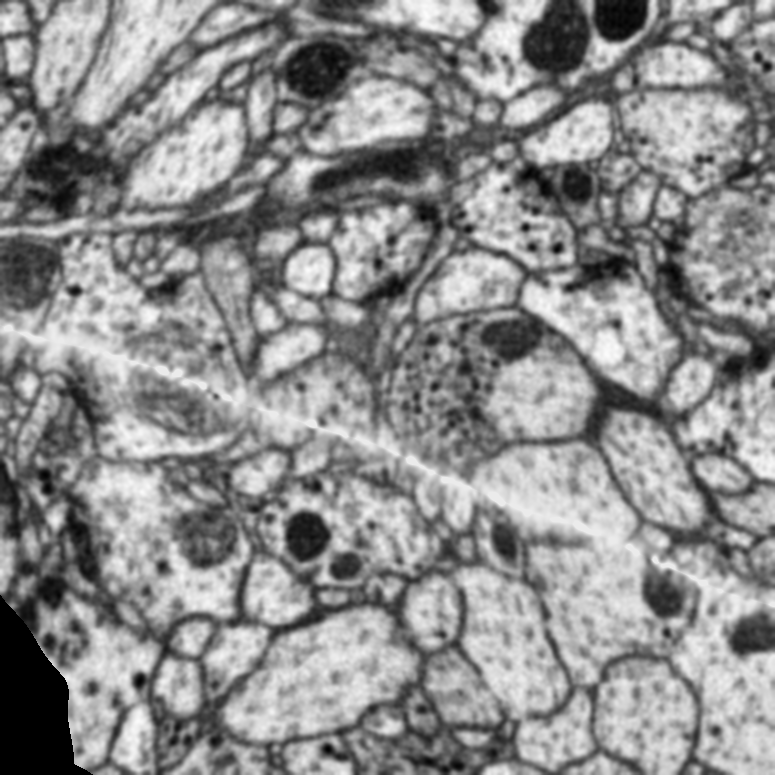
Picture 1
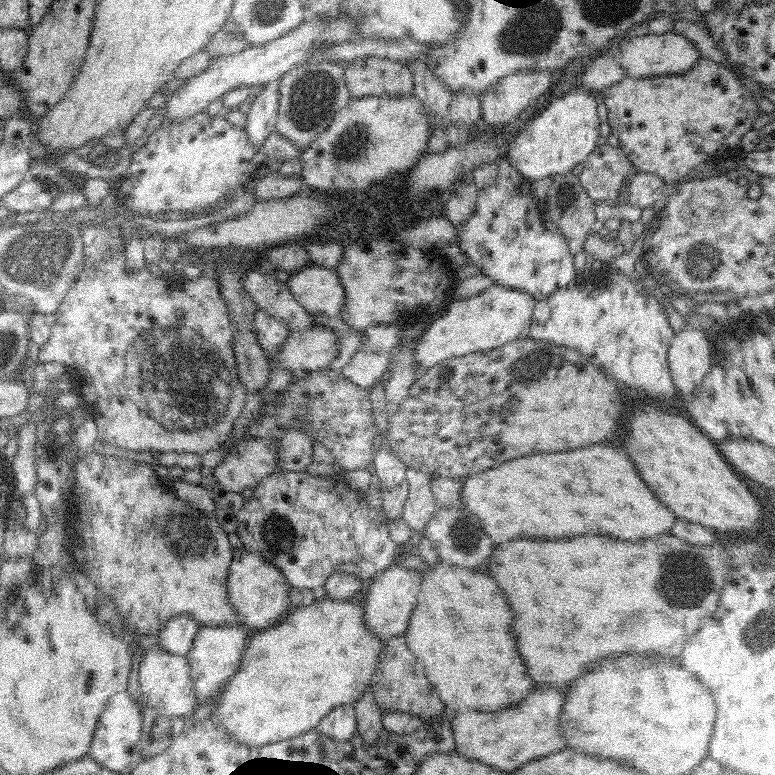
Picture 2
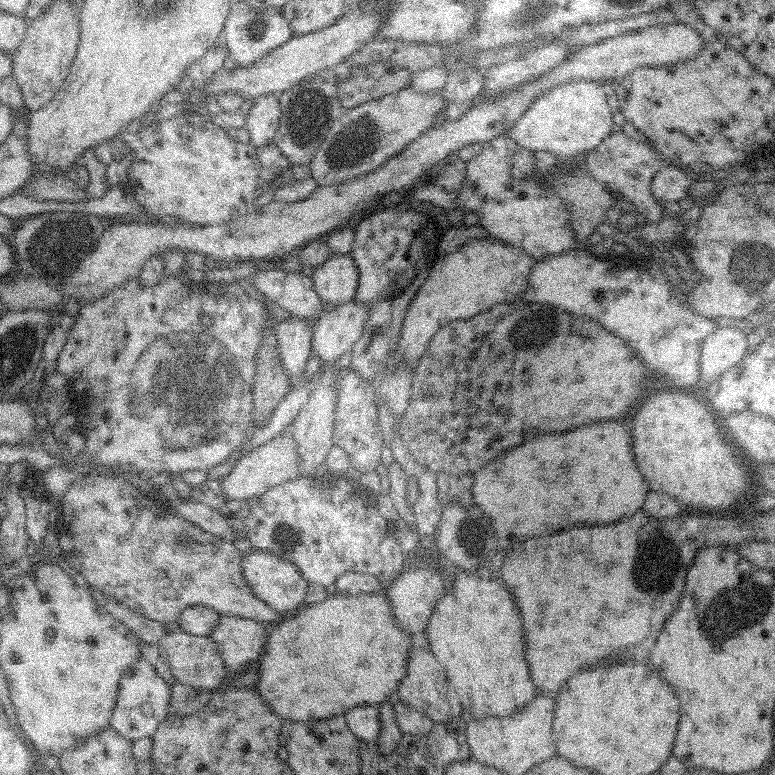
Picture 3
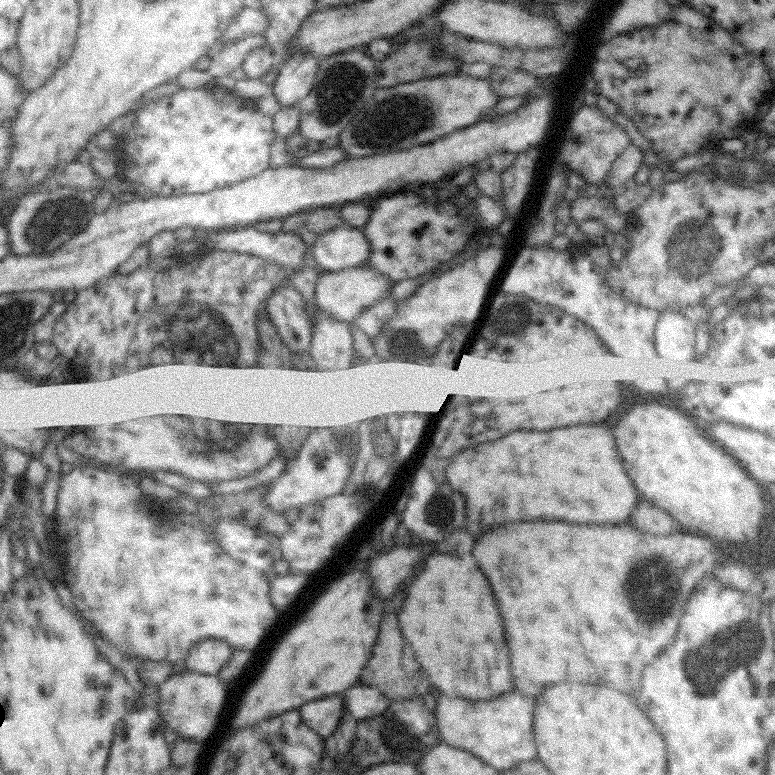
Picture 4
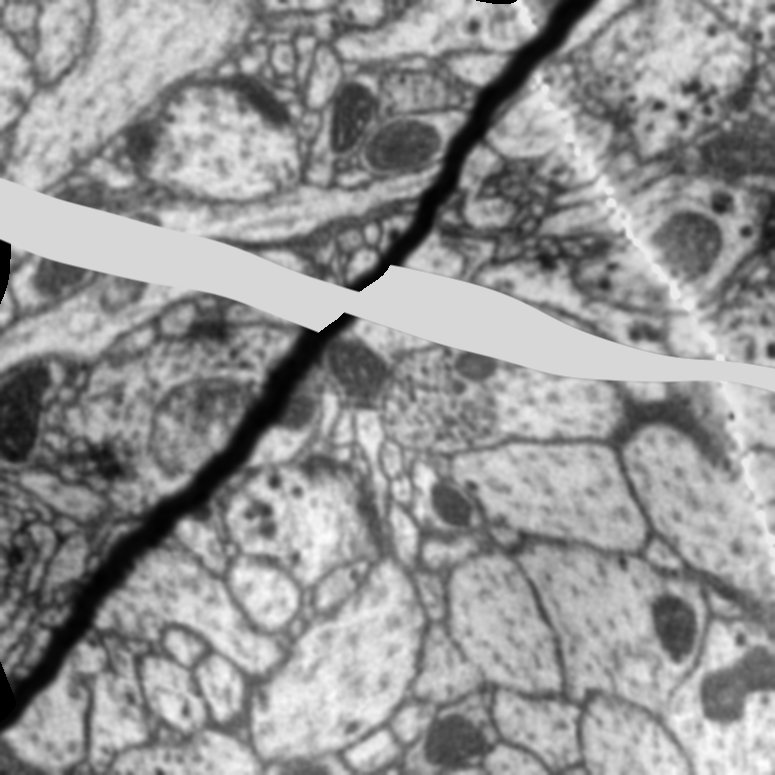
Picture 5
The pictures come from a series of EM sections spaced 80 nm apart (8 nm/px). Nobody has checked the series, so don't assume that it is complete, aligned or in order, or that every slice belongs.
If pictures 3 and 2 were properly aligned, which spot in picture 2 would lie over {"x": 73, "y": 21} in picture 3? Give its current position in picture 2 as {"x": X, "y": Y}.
{"x": 77, "y": 30}

